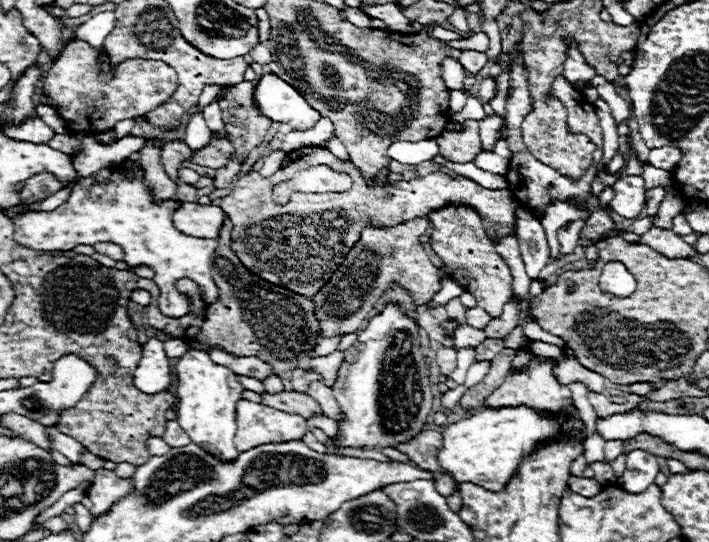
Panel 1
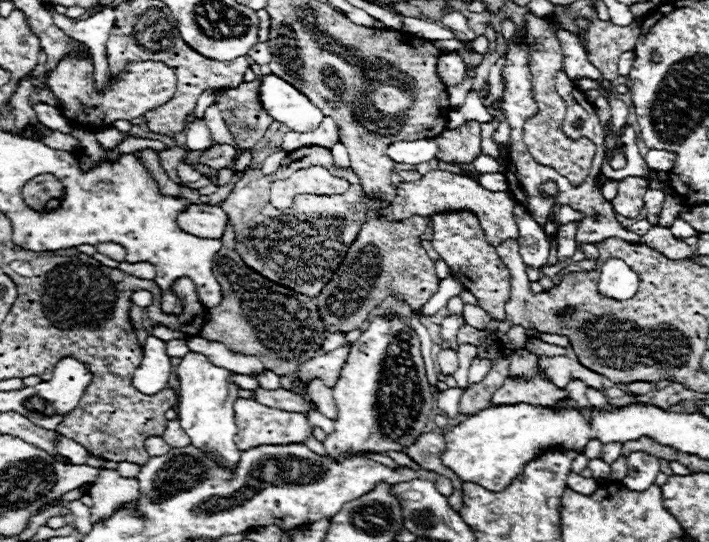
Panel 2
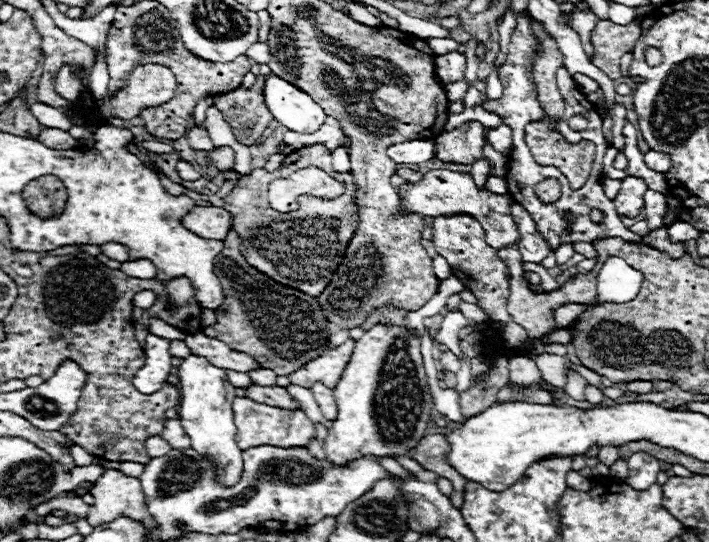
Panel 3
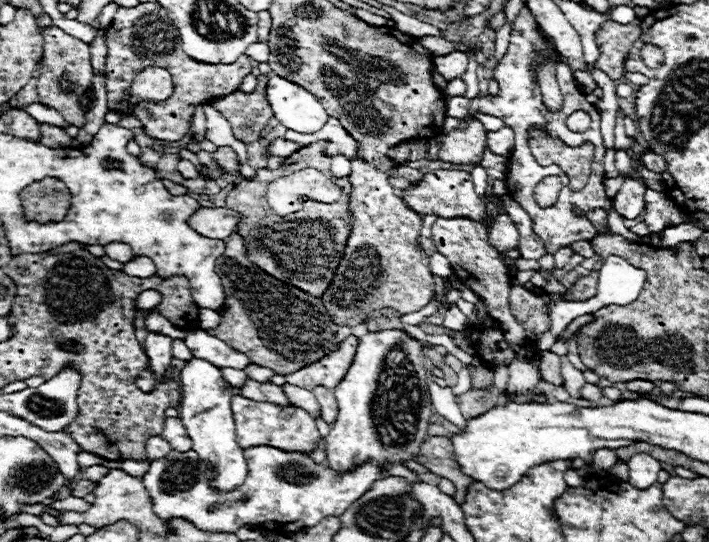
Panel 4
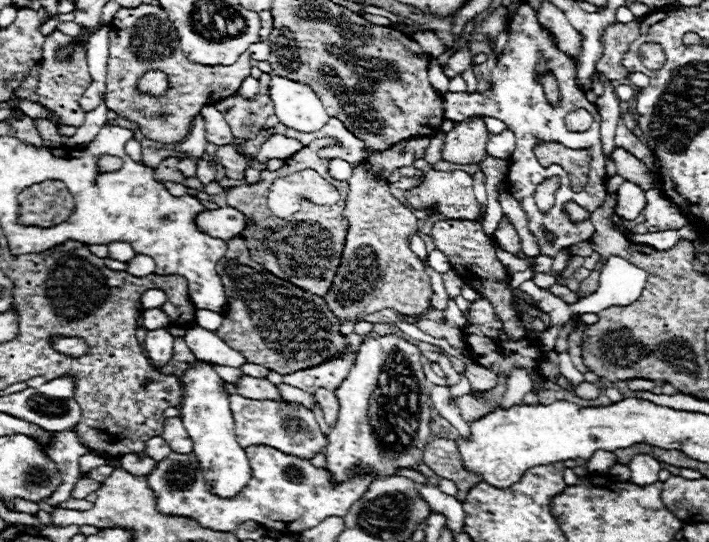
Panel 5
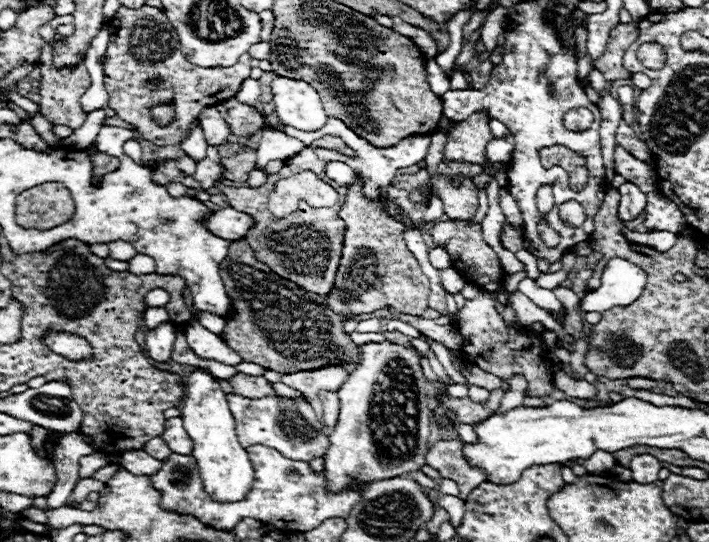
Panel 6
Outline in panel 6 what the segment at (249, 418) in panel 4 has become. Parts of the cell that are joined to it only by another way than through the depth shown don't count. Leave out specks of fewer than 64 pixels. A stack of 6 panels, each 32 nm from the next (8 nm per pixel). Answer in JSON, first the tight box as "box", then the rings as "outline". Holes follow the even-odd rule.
{"box":[228,394,328,460],"outline":[[[228,394],[228,406],[236,418],[236,434],[244,448],[254,444],[264,444],[280,454],[294,460],[312,460],[316,456],[324,456],[328,450],[328,436],[322,430],[314,410],[310,404],[302,400],[286,400],[286,398],[244,398],[238,394]]]}

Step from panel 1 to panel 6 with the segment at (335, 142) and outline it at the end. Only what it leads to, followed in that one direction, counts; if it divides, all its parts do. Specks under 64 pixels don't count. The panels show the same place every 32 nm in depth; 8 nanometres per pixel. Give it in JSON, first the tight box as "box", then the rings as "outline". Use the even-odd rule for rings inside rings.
{"box":[326,160,352,186],"outline":[[[332,160],[326,164],[326,176],[336,180],[338,184],[344,184],[344,186],[350,186],[352,184],[352,168],[346,164],[346,162],[338,162],[338,160]]]}

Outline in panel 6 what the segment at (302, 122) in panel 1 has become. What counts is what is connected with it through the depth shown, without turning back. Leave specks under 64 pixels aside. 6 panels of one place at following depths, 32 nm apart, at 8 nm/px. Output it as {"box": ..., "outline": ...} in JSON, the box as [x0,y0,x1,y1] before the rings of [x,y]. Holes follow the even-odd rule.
{"box":[272,76,328,130],"outline":[[[276,76],[272,80],[272,100],[276,104],[280,124],[284,126],[298,130],[318,130],[328,120],[320,96],[302,80]]]}

